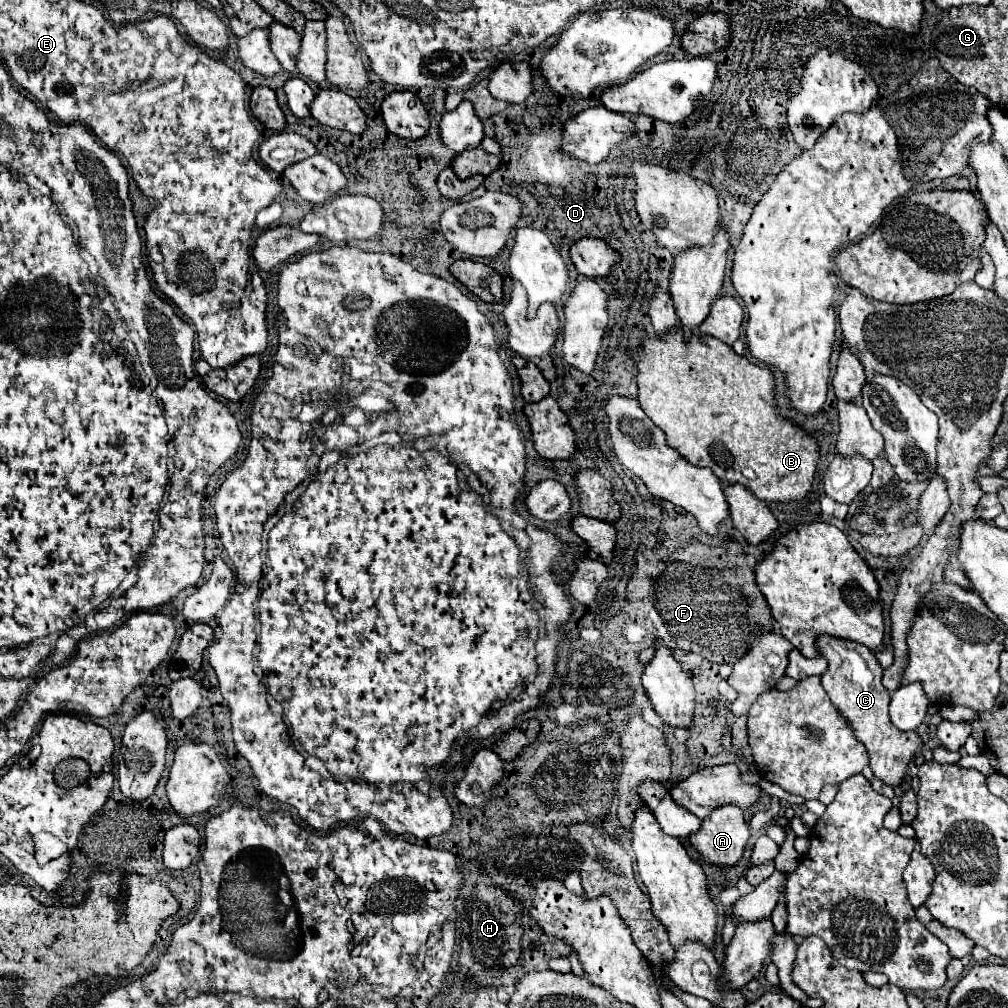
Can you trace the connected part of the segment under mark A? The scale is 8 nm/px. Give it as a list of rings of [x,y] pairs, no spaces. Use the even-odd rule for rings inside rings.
[[[735,803],[713,809],[711,815],[703,819],[699,831],[689,835],[689,841],[703,859],[719,867],[735,865],[743,857],[743,849],[749,841],[743,809]]]

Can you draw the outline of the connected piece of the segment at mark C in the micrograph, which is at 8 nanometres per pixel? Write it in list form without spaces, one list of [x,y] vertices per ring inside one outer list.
[[[821,635],[817,645],[819,645],[819,655],[827,659],[829,665],[827,673],[821,673],[823,689],[827,691],[835,709],[839,709],[841,717],[853,729],[855,737],[865,745],[873,775],[891,787],[901,783],[903,775],[907,773],[907,765],[921,747],[921,739],[915,731],[903,733],[891,725],[887,713],[891,697],[887,689],[881,685],[883,669],[875,659],[875,653],[865,645],[827,635]]]

